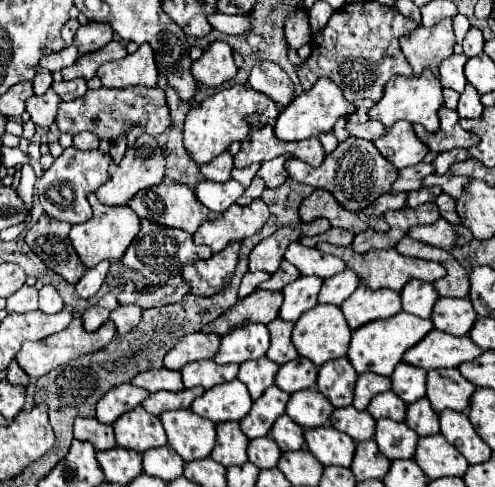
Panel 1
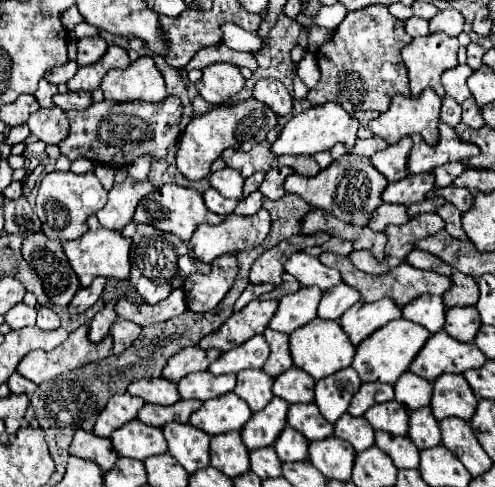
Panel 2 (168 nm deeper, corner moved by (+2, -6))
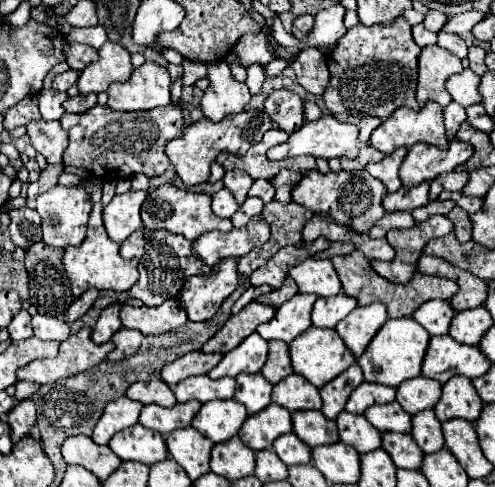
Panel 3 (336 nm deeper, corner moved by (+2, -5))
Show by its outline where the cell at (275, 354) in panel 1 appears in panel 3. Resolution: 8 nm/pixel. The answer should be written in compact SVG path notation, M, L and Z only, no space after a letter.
M272 340L268 342L268 360L262 368L262 376L272 382L272 384L278 384L282 378L290 376L294 370L292 370L292 364L290 364L290 354L288 354L288 344L286 342L280 342L280 340Z

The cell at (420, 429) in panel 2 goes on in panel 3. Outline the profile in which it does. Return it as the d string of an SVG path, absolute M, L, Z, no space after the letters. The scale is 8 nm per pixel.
M432 408L412 416L412 438L416 440L416 444L426 452L438 452L444 448L444 436L442 436L442 428L440 422L434 414Z

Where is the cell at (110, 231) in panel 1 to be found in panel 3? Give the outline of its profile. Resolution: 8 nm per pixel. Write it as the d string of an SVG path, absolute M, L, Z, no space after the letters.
M86 180L86 188L90 192L90 197L94 202L92 214L90 214L90 226L88 226L88 234L84 238L84 242L80 246L68 246L66 254L64 254L64 270L72 282L72 292L78 298L82 292L86 292L88 288L100 288L100 290L114 290L114 292L126 292L132 288L132 284L138 280L138 270L136 270L136 260L126 260L118 254L120 244L116 244L114 240L108 238L104 224L102 224L103 204L102 183L96 180Z

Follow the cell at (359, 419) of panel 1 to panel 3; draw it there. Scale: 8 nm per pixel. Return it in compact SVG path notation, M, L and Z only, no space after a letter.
M344 410L336 418L336 424L338 424L340 440L344 444L354 446L360 454L376 450L382 444L382 440L380 440L382 434L364 416L356 416L356 414L350 414Z

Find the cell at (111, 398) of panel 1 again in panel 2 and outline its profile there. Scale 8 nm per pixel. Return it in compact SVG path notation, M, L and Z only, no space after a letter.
M128 393L114 395L108 401L108 405L102 409L102 413L98 415L92 433L98 435L98 437L110 437L124 423L136 419L142 405L144 405L144 401L140 397L132 397Z

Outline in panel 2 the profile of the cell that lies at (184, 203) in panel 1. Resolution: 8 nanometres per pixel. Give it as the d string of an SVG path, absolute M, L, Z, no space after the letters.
M162 185L160 189L152 191L150 195L146 195L138 207L136 207L136 215L134 215L134 221L136 223L146 223L146 225L152 225L160 231L166 231L166 233L172 233L172 235L178 235L182 241L190 241L192 233L196 231L196 227L200 223L210 223L210 225L218 225L224 221L224 217L208 211L208 207L204 205L204 199L202 199L202 193L196 193L194 189L184 189L180 185Z

